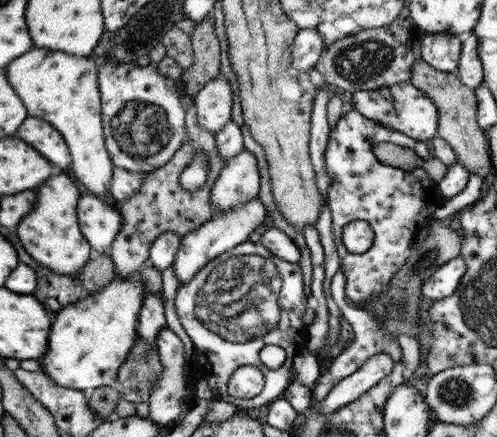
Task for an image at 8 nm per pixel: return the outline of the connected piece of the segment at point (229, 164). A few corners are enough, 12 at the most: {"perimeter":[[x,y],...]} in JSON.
{"perimeter":[[243,149],[225,161],[210,194],[213,213],[260,191],[258,160]]}

